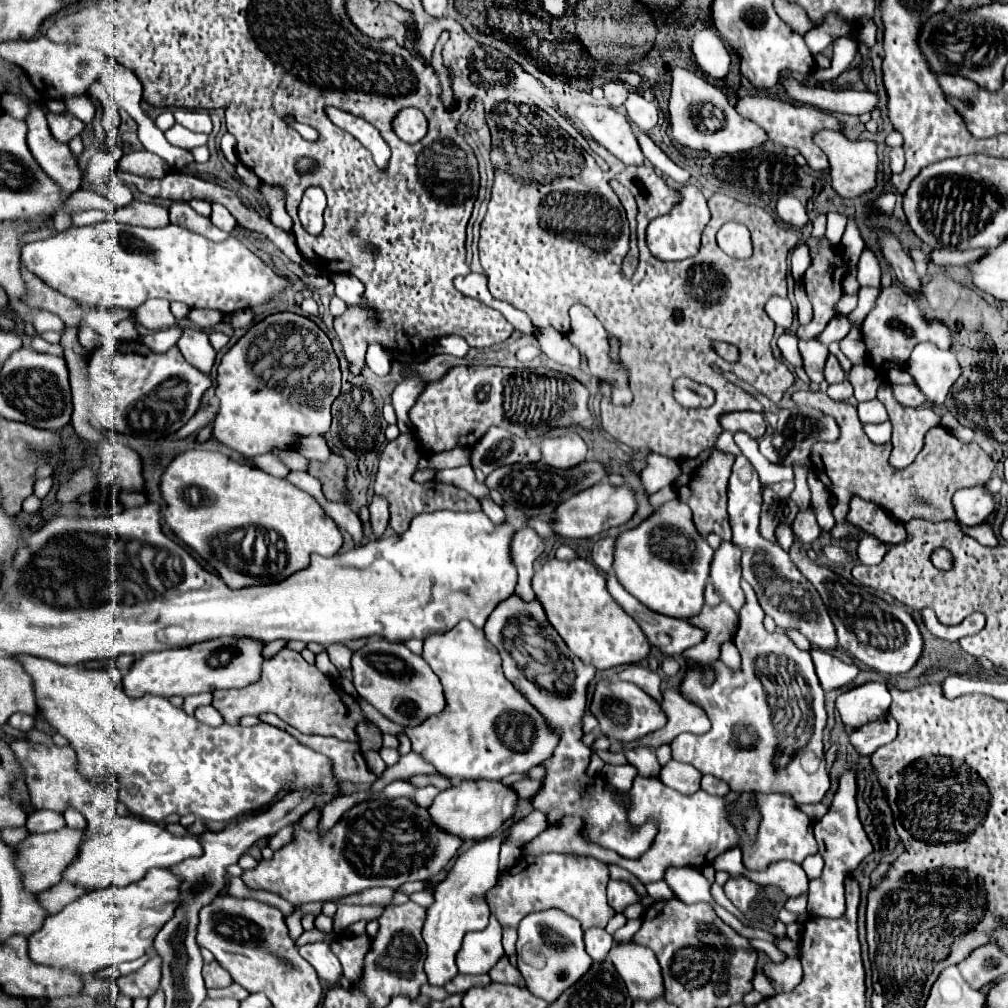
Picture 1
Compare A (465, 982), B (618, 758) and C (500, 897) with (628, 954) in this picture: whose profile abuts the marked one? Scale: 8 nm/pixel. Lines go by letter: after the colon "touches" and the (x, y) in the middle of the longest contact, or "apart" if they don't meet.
A: apart
B: apart
C: apart

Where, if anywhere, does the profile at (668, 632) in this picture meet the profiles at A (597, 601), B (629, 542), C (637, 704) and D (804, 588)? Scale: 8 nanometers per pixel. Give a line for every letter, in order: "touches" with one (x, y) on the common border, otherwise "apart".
A: touches (627, 612)
B: touches (642, 602)
C: apart
D: apart

